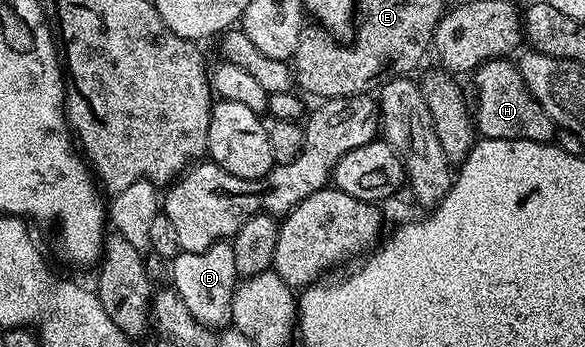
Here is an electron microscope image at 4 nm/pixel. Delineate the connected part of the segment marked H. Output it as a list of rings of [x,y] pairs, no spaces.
[[[508,57],[493,58],[472,71],[473,98],[471,96],[472,118],[476,133],[481,138],[502,138],[503,140],[531,140],[532,142],[554,141],[559,129],[557,123],[543,112],[543,108],[531,96],[525,86],[520,69],[509,63]]]

